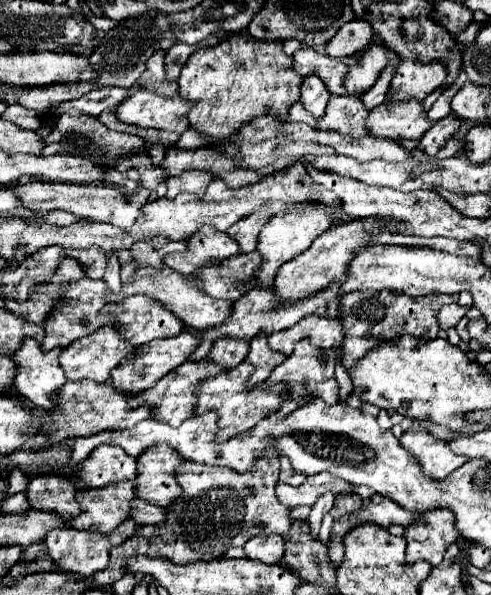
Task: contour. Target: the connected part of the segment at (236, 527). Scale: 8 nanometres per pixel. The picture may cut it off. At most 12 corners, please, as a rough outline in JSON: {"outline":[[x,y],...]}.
{"outline":[[279,457],[260,467],[184,463],[166,521],[112,547],[186,565],[256,535],[286,537]]}

